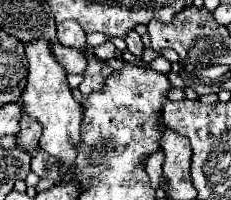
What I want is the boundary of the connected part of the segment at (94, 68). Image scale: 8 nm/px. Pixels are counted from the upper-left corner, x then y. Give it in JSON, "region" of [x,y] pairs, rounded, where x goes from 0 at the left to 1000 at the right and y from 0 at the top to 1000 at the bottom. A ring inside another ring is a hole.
{"region":[[[381,240],[381,250],[372,250],[372,290],[381,290],[381,330],[372,330],[372,350],[364,350],[364,400],[355,400],[355,420],[346,420],[346,460],[355,460],[364,490],[372,490],[390,460],[442,440],[459,380],[485,370],[485,340],[476,340],[468,320],[450,320],[442,300],[416,290],[407,240]]]}

